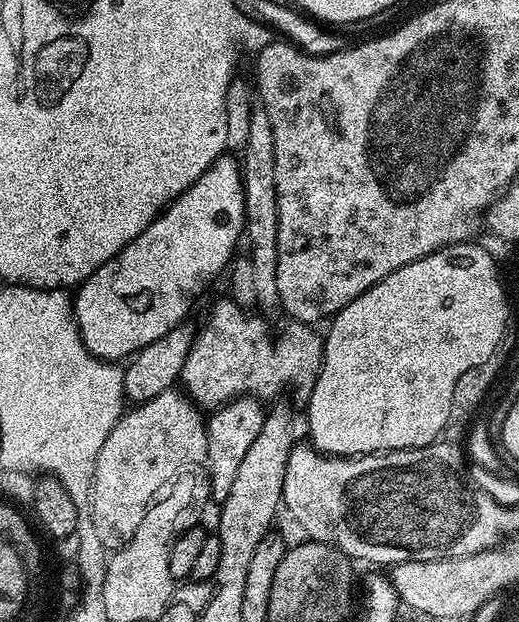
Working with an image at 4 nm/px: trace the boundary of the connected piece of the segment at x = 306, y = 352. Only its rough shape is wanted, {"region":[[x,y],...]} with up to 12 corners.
{"region":[[217,301],[179,375],[203,410],[311,393],[323,336]]}

